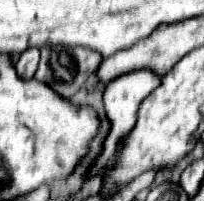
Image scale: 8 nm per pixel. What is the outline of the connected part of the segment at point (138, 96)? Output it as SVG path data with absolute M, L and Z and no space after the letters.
M144 69L144 73L126 73L126 77L116 77L110 85L106 85L106 91L104 91L104 107L106 107L106 115L108 115L112 127L110 127L110 133L108 133L108 137L106 137L106 141L104 141L102 155L100 155L98 163L94 165L90 177L96 175L96 173L100 171L100 167L114 155L118 139L120 139L122 135L126 135L128 131L132 131L132 127L136 125L136 119L138 119L136 115L138 115L138 105L140 105L140 101L142 101L144 97L148 97L160 83L162 83L162 77L158 77L158 73L150 73L148 69Z

